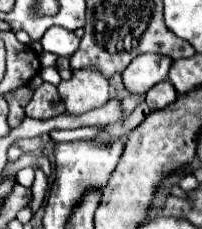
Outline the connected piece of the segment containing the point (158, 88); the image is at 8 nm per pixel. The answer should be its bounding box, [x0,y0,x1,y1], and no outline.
[145,80,177,110]

